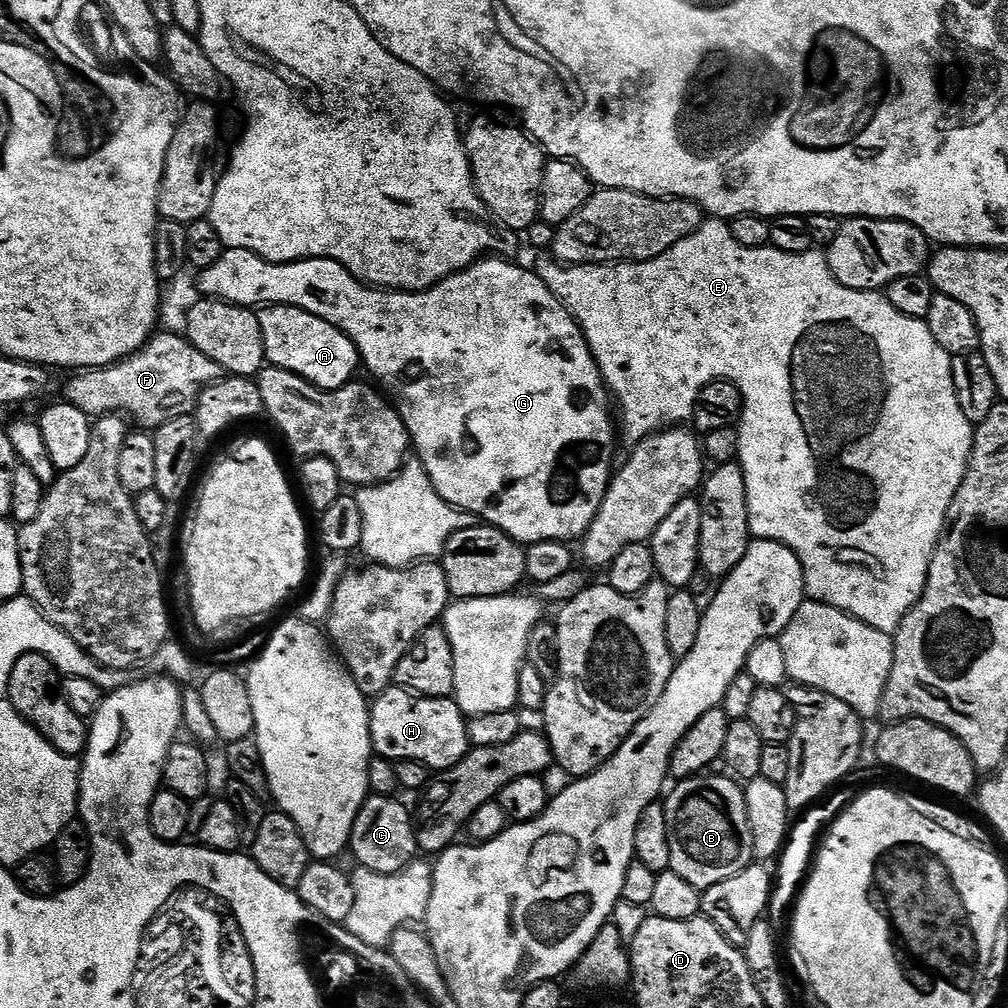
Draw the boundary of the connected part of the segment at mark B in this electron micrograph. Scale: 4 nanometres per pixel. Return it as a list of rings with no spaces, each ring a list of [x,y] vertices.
[[[701,774],[679,781],[668,800],[663,801],[666,838],[670,842],[670,870],[678,874],[678,878],[686,878],[690,886],[701,890],[718,886],[718,882],[726,882],[726,878],[734,878],[734,874],[741,872],[754,860],[743,787],[731,775],[712,775]]]

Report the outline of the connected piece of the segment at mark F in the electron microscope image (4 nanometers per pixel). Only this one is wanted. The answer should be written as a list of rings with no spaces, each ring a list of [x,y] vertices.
[[[179,331],[159,332],[134,355],[118,360],[106,368],[84,370],[73,375],[76,377],[65,386],[63,399],[82,410],[89,418],[123,414],[129,421],[137,420],[140,423],[137,425],[144,430],[155,430],[174,418],[189,415],[196,407],[196,399],[203,394],[205,388],[225,379],[226,373],[222,366],[218,366],[218,362],[210,362],[210,358],[206,358],[206,354],[202,354],[202,350],[194,347]]]

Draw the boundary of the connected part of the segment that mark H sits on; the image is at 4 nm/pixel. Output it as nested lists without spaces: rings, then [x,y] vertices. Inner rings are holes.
[[[390,686],[382,695],[371,701],[368,709],[370,718],[370,738],[372,750],[377,756],[393,762],[397,760],[413,760],[425,764],[429,770],[452,768],[470,750],[468,743],[468,720],[455,699],[443,696],[421,696],[407,688]]]

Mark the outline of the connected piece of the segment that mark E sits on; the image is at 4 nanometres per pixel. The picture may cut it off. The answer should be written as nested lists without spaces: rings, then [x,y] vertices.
[[[720,218],[705,219],[703,224],[698,226],[698,230],[694,230],[694,234],[690,234],[686,238],[682,238],[678,242],[674,242],[674,246],[670,246],[670,250],[666,250],[660,256],[655,256],[652,260],[641,260],[639,262],[613,262],[610,264],[562,264],[559,260],[548,254],[540,254],[534,265],[534,271],[539,276],[541,282],[547,286],[553,296],[560,301],[565,310],[572,315],[576,321],[577,327],[580,328],[584,335],[584,340],[588,344],[588,349],[592,352],[596,365],[600,367],[600,374],[604,379],[605,385],[610,393],[611,399],[620,407],[620,416],[618,412],[618,428],[624,436],[631,442],[639,442],[645,437],[651,436],[654,432],[659,432],[665,428],[683,425],[685,422],[691,421],[692,404],[696,401],[696,392],[699,388],[703,388],[706,384],[713,384],[716,380],[728,380],[733,386],[740,391],[740,396],[744,400],[744,409],[740,412],[738,427],[738,450],[736,455],[742,474],[744,475],[744,485],[746,486],[746,506],[748,507],[748,531],[757,540],[773,540],[779,544],[784,544],[798,558],[798,562],[804,571],[804,591],[807,599],[816,600],[820,604],[829,604],[838,610],[842,610],[846,614],[850,614],[854,618],[858,618],[862,622],[866,622],[866,626],[870,626],[874,630],[882,630],[889,634],[895,633],[900,623],[904,621],[904,616],[914,607],[920,596],[924,592],[924,587],[928,581],[928,561],[932,559],[932,551],[936,549],[936,544],[940,540],[940,534],[944,531],[944,526],[948,518],[948,511],[952,505],[954,494],[960,489],[960,483],[964,477],[964,472],[968,468],[968,456],[972,452],[972,437],[974,435],[974,425],[966,418],[966,414],[962,414],[962,410],[958,406],[958,394],[954,394],[954,380],[952,378],[952,356],[942,346],[938,346],[938,342],[934,342],[934,334],[930,334],[927,323],[919,316],[907,316],[898,310],[894,310],[894,306],[890,306],[887,295],[881,294],[879,291],[873,290],[863,292],[862,290],[854,290],[842,286],[834,278],[834,274],[828,268],[828,257],[823,251],[809,250],[807,252],[799,252],[798,254],[786,254],[782,250],[774,247],[766,248],[747,248],[738,242],[734,242],[734,238],[730,234],[727,223]]]

